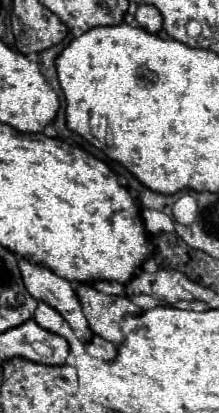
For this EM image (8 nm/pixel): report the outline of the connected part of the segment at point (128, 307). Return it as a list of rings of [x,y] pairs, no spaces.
[[[86,283],[76,287],[76,295],[80,299],[80,305],[88,319],[90,329],[114,345],[120,345],[124,339],[120,331],[120,321],[126,315],[142,313],[142,309],[136,307],[130,299],[104,295]]]

